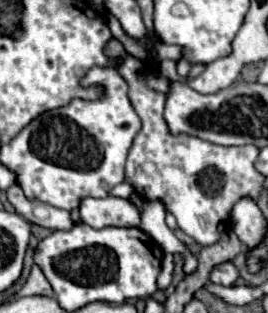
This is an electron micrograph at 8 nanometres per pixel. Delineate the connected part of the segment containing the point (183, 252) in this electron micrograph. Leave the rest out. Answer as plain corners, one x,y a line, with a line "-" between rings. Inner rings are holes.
143,198
143,204
141,204
141,226
139,228
143,232
147,232
161,246
163,252
171,252
175,256
181,256
185,274
193,274
197,270
197,266
199,266
197,256
191,254
189,248
173,234
173,230
167,228
167,224
165,224
165,206
161,202

